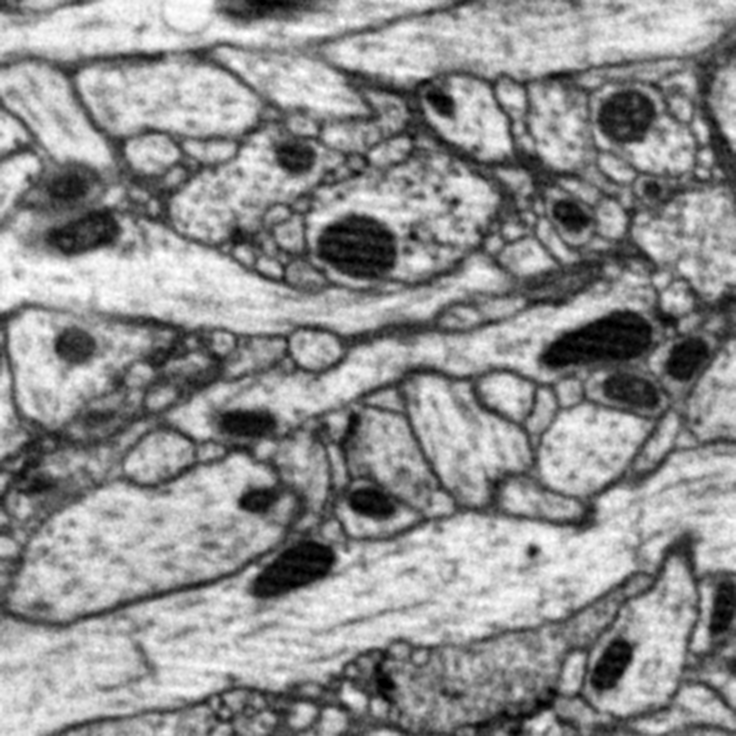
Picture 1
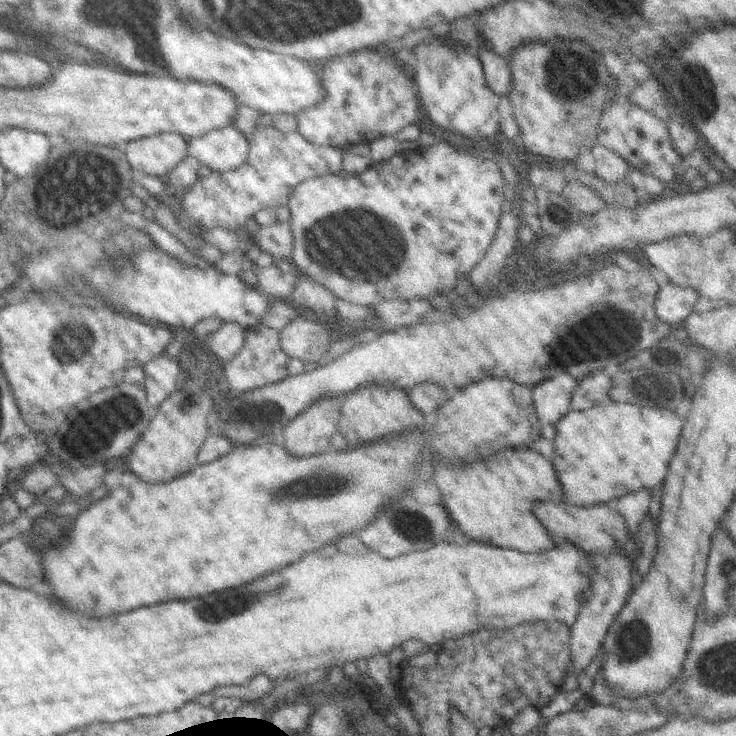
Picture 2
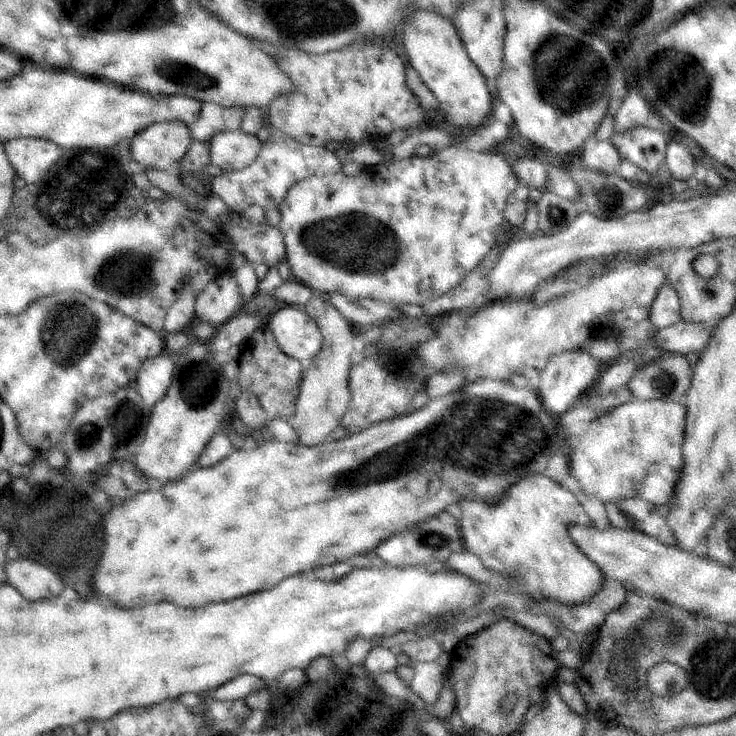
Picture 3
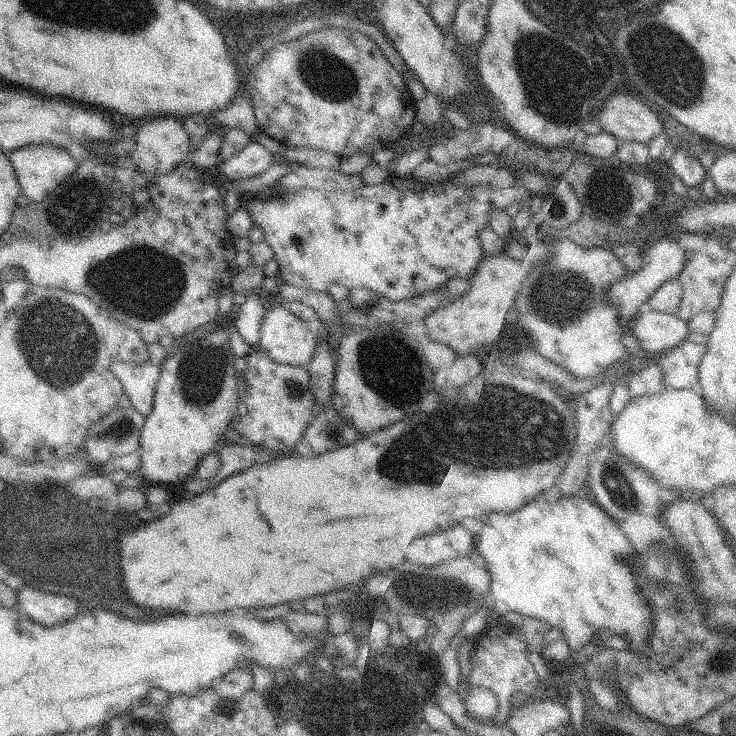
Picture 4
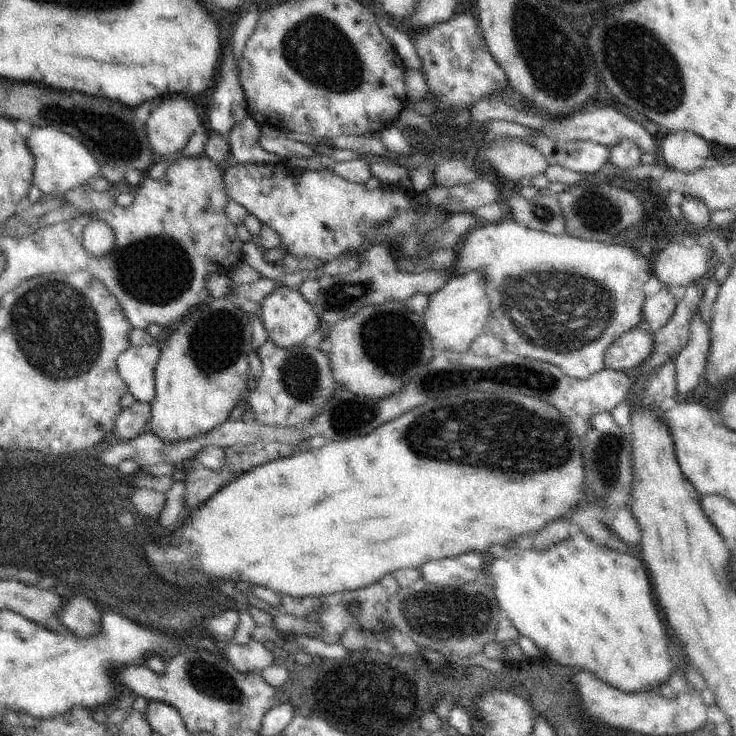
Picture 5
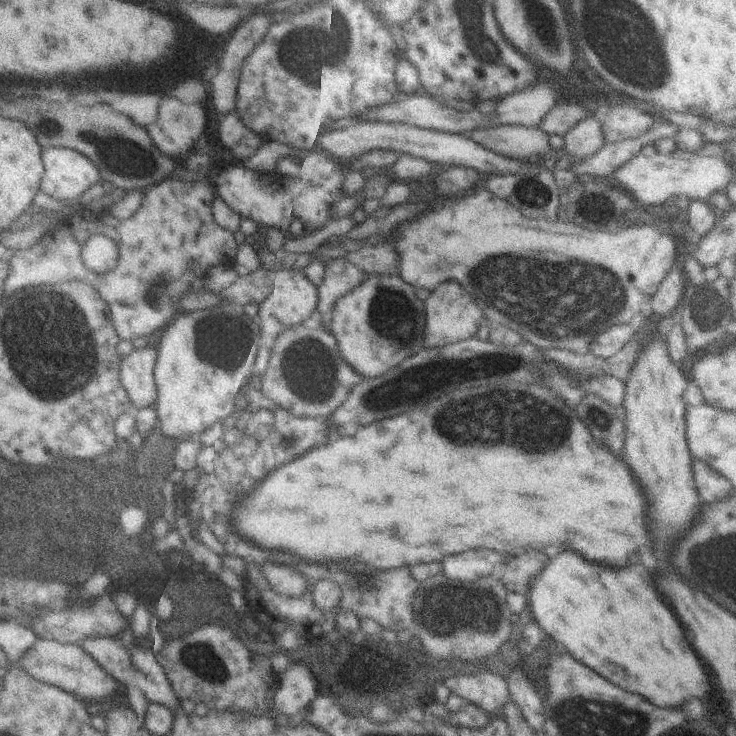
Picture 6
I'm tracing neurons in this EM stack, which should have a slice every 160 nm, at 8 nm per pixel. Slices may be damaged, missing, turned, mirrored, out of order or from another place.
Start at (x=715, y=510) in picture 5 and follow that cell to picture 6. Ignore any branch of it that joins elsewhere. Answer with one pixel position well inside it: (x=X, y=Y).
(x=711, y=485)

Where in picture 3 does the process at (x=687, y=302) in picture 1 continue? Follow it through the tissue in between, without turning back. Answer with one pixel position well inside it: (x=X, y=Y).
(x=666, y=310)

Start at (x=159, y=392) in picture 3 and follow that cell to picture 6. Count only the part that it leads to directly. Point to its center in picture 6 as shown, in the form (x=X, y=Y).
(x=138, y=369)

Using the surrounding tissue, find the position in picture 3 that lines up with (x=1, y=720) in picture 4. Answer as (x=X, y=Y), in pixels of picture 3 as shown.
(x=5, y=708)

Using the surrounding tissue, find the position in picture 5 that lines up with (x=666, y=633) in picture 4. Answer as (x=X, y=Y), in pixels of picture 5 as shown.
(x=662, y=645)

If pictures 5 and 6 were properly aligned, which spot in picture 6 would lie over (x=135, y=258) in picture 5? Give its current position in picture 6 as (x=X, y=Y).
(x=132, y=269)

